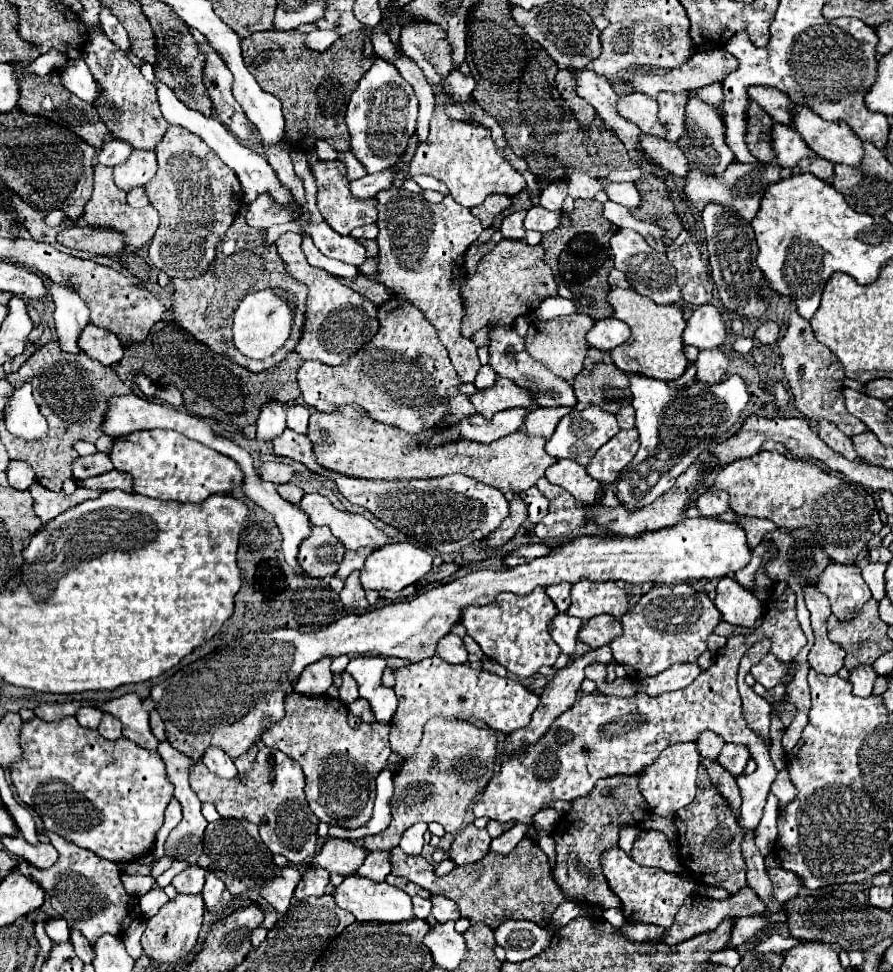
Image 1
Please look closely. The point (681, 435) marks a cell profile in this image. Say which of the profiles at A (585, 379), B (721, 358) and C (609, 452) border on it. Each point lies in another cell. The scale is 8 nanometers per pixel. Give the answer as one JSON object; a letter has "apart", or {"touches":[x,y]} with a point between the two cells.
{"A":{"touches":[629,388]},"B":{"touches":[712,382]},"C":{"touches":[634,454]}}

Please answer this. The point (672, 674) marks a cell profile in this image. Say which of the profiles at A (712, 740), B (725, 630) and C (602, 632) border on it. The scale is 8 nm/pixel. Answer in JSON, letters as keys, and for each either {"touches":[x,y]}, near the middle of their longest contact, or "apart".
{"A":"apart","B":"apart","C":"apart"}

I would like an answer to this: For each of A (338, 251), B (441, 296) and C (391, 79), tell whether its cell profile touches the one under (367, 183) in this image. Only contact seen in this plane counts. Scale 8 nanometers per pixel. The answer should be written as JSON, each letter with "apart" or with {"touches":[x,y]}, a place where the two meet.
{"A":"apart","B":{"touches":[383,189]},"C":{"touches":[383,169]}}

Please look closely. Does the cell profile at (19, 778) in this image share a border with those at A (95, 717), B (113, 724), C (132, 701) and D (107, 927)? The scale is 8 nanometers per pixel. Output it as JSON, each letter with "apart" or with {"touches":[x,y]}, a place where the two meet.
{"A":{"touches":[83,725]},"B":{"touches":[106,737]},"C":{"touches":[138,745]},"D":{"touches":[85,848]}}

